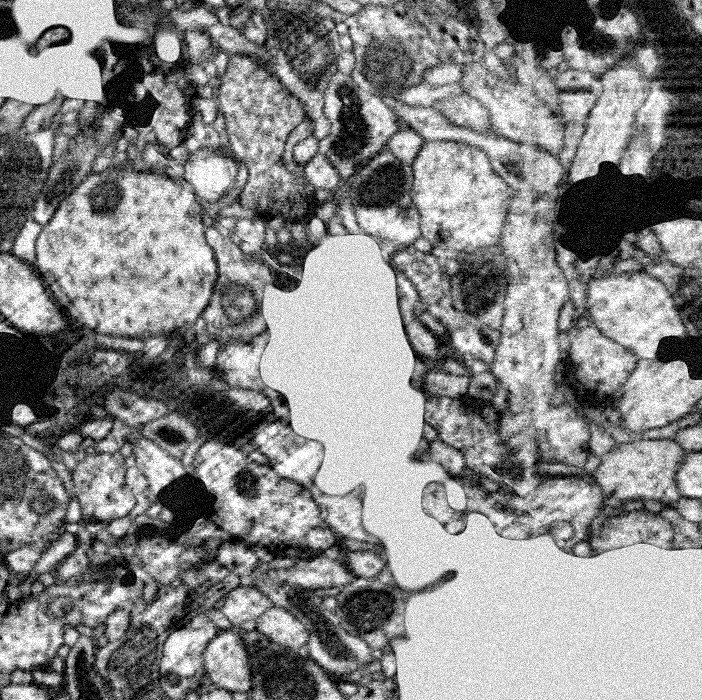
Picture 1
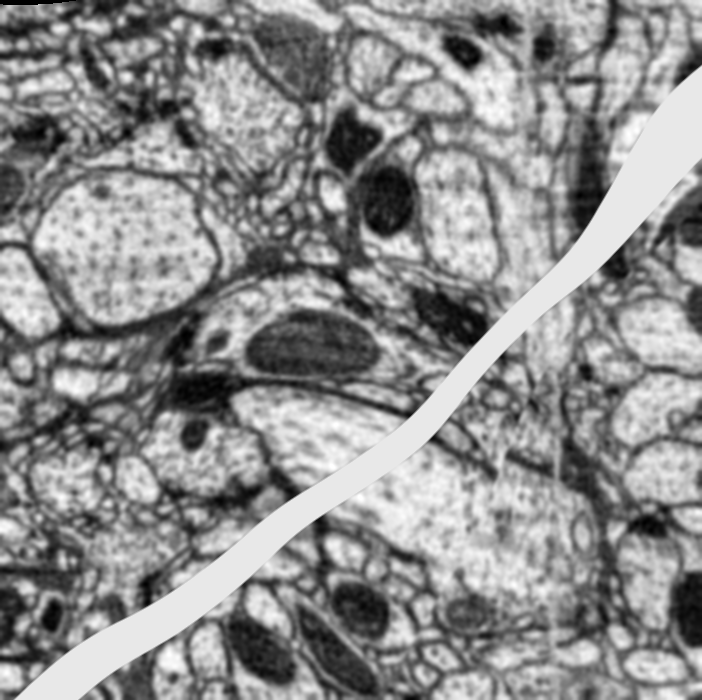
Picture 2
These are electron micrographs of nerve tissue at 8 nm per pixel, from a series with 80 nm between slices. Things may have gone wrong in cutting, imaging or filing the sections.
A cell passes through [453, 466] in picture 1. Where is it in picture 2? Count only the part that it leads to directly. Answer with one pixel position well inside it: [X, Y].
[450, 433]

